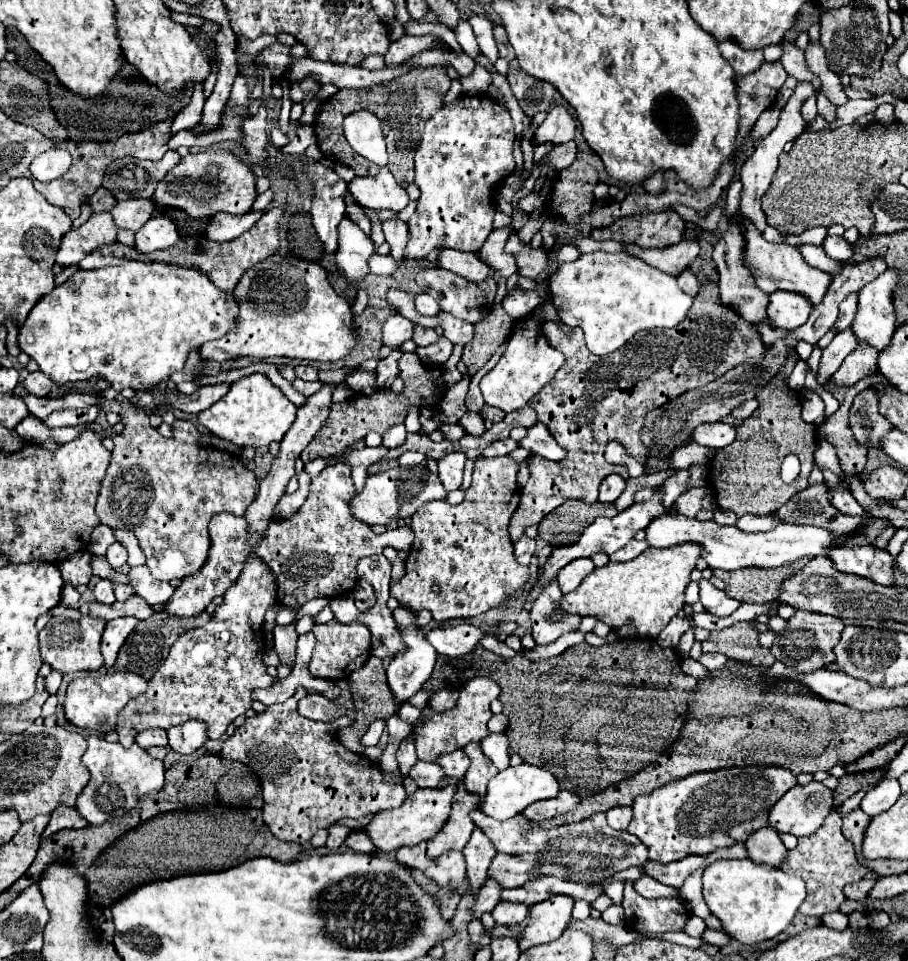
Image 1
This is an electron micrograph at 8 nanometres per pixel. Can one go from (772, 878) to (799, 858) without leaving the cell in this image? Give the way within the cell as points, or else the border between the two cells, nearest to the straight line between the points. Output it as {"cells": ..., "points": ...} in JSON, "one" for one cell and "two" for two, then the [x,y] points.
{"cells":"two","points":[[780,868],[782,871],[789,872],[792,875],[800,875],[804,880],[807,895],[801,907]]}

